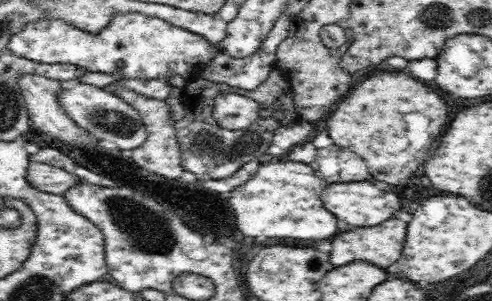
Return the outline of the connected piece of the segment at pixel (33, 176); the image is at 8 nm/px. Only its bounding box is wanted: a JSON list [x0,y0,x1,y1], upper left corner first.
[26,161,79,196]

